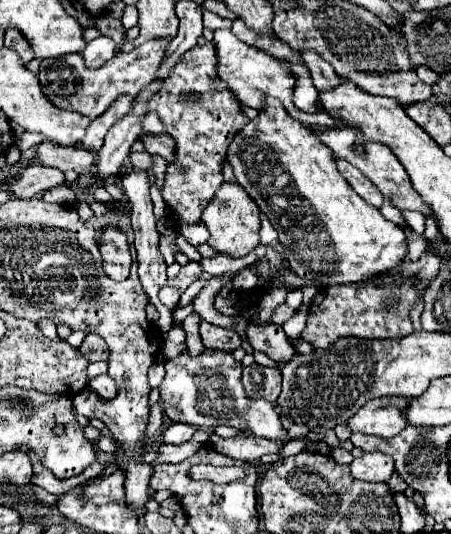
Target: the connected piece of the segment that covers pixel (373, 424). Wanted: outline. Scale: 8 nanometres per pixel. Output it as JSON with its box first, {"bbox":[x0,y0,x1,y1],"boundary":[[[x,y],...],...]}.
{"bbox":[347,397,407,439],"boundary":[[[405,397],[371,399],[347,421],[347,425],[351,431],[361,431],[365,435],[389,439],[407,427],[407,419],[403,417],[405,407]]]}

